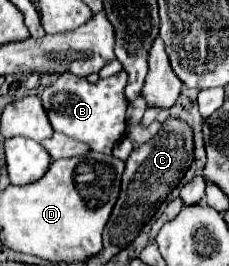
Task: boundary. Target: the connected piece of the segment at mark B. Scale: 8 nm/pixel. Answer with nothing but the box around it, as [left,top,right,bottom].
[40,71,128,155]

